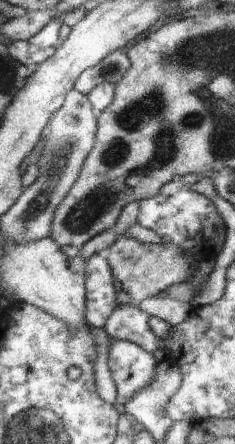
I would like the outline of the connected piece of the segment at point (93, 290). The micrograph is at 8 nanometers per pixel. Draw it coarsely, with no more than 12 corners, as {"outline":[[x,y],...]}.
{"outline":[[106,255],[87,259],[85,322],[103,329],[118,306]]}

